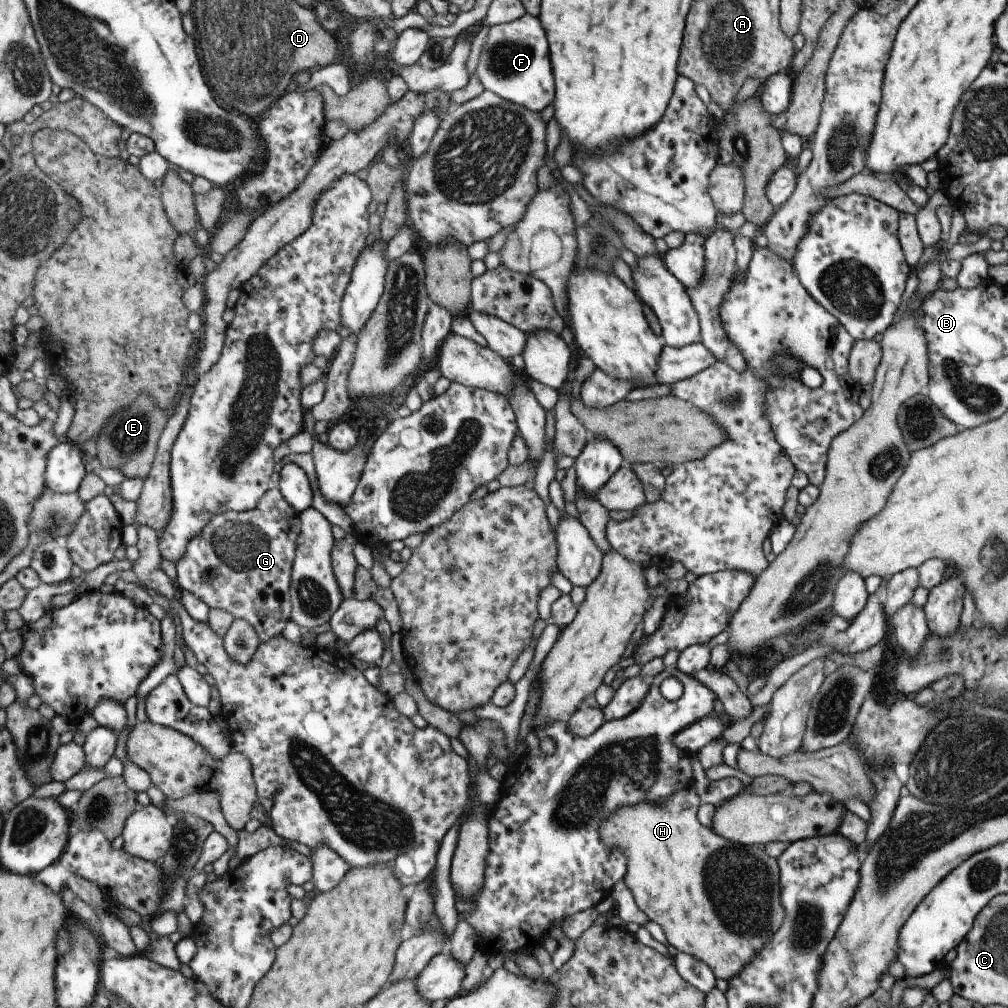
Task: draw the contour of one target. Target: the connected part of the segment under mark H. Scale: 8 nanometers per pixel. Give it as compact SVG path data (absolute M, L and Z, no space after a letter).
M693 786L683 787L676 790L668 796L662 803L654 803L653 801L641 801L634 805L621 805L600 822L598 828L599 840L611 851L619 851L626 858L625 874L621 880L625 886L631 891L637 908L645 914L645 916L658 924L663 931L667 944L676 948L679 953L687 953L688 955L698 958L701 962L707 963L710 966L714 978L722 978L728 981L734 974L739 972L739 969L753 961L753 955L764 942L767 942L773 932L781 924L781 919L784 917L783 907L780 905L778 894L780 891L777 886L777 862L775 858L767 856L763 849L757 845L743 846L736 842L728 841L715 834L709 827L704 827L696 817L696 810L699 808L699 797L695 793Z

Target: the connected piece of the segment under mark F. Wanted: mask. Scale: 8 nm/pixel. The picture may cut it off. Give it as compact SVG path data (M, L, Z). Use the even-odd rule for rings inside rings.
M525 13L513 22L489 27L487 40L480 51L475 69L479 82L485 90L490 90L507 102L531 112L543 110L553 100L553 74L540 20Z

